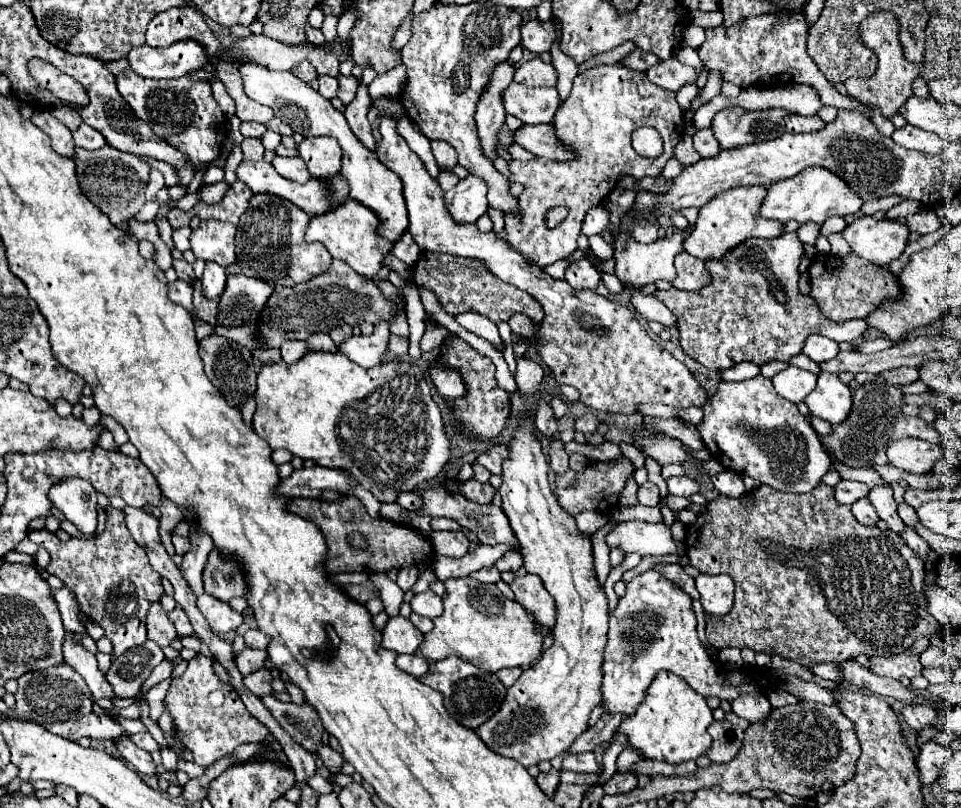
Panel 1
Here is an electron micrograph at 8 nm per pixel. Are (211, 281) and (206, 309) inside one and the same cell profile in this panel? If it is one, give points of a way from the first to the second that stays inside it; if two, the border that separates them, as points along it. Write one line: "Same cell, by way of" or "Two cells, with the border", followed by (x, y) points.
Two cells, with the border (199, 280), (201, 282), (202, 292), (208, 300), (219, 299)

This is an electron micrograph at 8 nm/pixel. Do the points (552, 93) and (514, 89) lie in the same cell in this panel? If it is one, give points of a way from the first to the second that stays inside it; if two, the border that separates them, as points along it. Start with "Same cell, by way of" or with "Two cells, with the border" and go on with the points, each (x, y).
Same cell, by way of (536, 102)

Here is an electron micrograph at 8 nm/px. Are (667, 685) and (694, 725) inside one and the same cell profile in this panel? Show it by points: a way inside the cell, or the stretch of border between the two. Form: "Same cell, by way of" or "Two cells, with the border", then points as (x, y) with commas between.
Same cell, by way of (663, 705)

